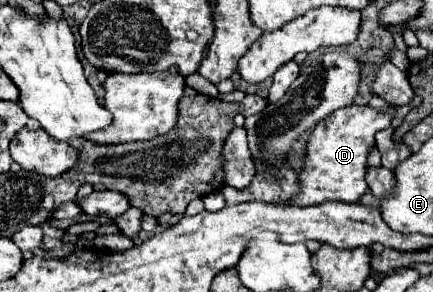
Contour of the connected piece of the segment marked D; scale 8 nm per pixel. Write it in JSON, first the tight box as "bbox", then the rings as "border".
{"bbox":[292,105,394,205],"border":[[[348,105],[334,111],[330,117],[320,121],[308,137],[304,167],[298,171],[300,193],[292,197],[294,205],[318,205],[322,201],[344,201],[358,203],[368,191],[366,185],[366,155],[374,145],[374,135],[380,129],[390,127],[394,109],[370,109],[366,105]]]}

